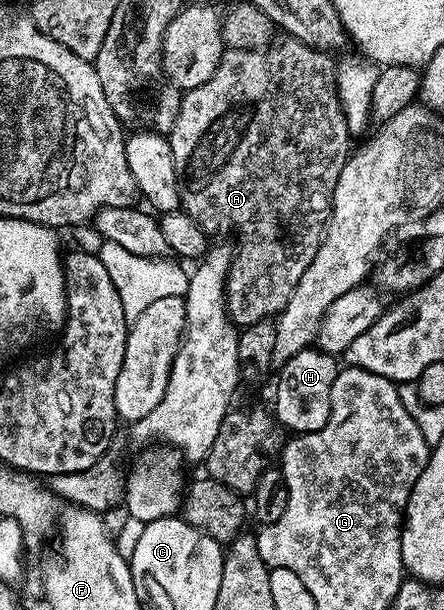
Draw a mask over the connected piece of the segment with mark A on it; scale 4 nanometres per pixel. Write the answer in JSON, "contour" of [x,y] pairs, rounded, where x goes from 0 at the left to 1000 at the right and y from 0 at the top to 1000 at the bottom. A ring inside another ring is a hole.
{"contour":[[[637,62],[631,72],[613,69],[599,79],[581,82],[514,84],[471,134],[441,144],[423,144],[410,152],[412,166],[403,175],[399,200],[390,200],[381,218],[390,266],[403,287],[403,333],[410,346],[423,348],[468,384],[482,384],[491,374],[529,374],[538,407],[534,400],[511,451],[511,508],[520,515],[538,511],[541,533],[554,534],[595,523],[597,515],[635,511],[651,495],[651,482],[660,482],[669,462],[678,462],[678,449],[696,443],[696,430],[705,430],[727,395],[736,362],[745,357],[745,333],[759,292],[768,292],[768,279],[782,270],[784,254],[795,243],[795,225],[779,210],[779,189],[761,161],[757,107],[759,98],[748,87],[727,85],[721,79],[698,79],[676,66]]]}

